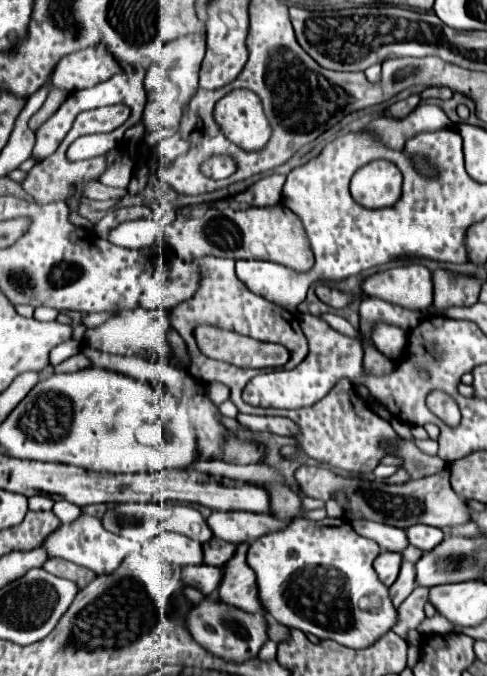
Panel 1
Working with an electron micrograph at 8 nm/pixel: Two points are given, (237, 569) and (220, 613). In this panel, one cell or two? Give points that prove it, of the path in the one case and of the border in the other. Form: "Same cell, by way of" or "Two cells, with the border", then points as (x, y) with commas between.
Two cells, with the border (215, 597), (217, 599), (220, 599), (223, 603), (231, 604), (232, 606), (235, 606), (236, 608), (243, 610), (244, 612), (251, 612), (266, 616)

